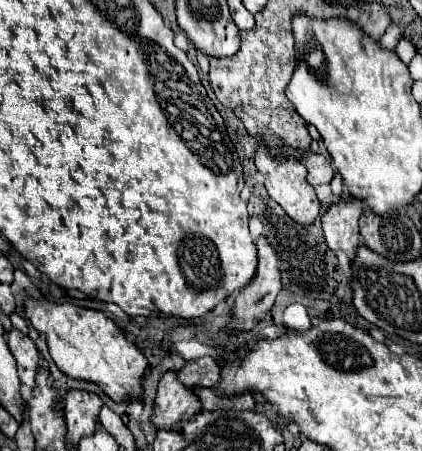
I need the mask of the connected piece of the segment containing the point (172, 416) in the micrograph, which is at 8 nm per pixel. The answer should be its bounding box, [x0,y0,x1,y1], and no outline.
[151,371,201,431]

